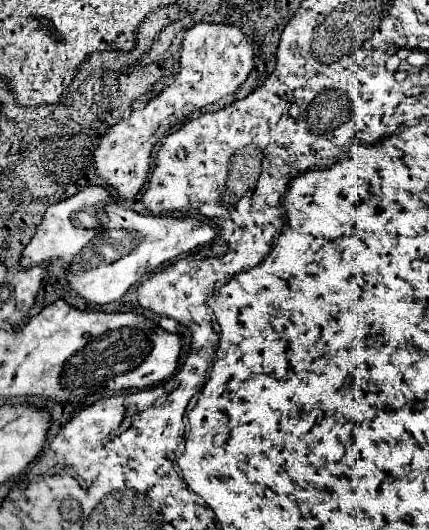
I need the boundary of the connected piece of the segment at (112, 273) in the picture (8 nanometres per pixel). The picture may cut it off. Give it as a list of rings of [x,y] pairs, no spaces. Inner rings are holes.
[[[86,186],[74,196],[46,210],[42,224],[36,228],[34,238],[30,240],[30,244],[22,254],[22,266],[30,268],[30,266],[48,264],[48,262],[50,264],[58,262],[64,266],[66,278],[80,298],[94,304],[108,304],[122,298],[130,290],[130,286],[142,282],[146,276],[156,272],[164,262],[170,262],[182,254],[188,254],[194,248],[212,242],[216,236],[218,236],[218,228],[214,228],[206,220],[138,214],[134,210],[124,210],[124,206],[112,198],[108,186]]]

